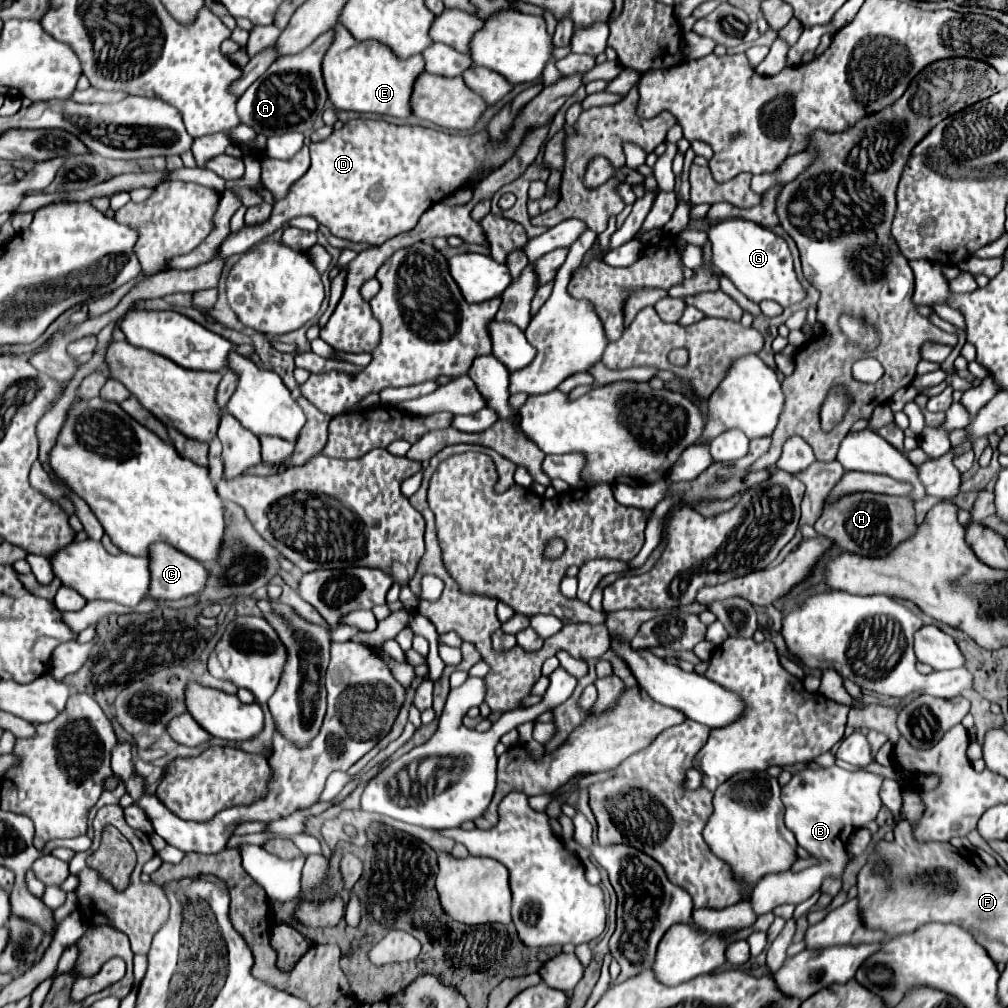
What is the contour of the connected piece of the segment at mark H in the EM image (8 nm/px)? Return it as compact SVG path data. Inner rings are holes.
M853 492L839 496L839 500L835 502L827 502L813 528L817 530L817 534L831 538L845 552L869 558L881 558L889 554L891 548L895 548L895 544L915 534L917 524L913 502L909 498L873 494L873 492Z

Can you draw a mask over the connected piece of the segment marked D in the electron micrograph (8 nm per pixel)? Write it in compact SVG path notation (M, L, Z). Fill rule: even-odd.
M567 76L561 78L561 82L553 86L545 86L541 94L537 94L527 106L523 106L513 120L513 126L507 130L507 138L503 142L495 142L489 138L487 130L481 130L477 134L469 136L457 136L457 134L447 134L439 132L433 128L423 128L423 126L407 126L407 124L389 124L385 120L349 120L341 130L335 130L327 140L321 142L311 142L311 166L309 170L289 188L287 196L273 206L273 214L265 224L259 226L245 226L237 234L229 234L229 238L223 242L219 256L229 258L233 254L243 254L251 246L255 246L261 238L273 234L277 228L281 228L285 222L297 216L313 216L319 224L327 226L333 236L345 238L349 242L367 242L373 246L379 246L387 242L389 238L395 238L403 232L409 232L419 216L437 204L439 200L445 200L453 192L461 190L463 186L469 186L469 182L475 178L475 174L481 174L485 170L493 172L495 168L503 166L515 150L521 146L525 134L533 128L547 126L551 124L559 108L565 104L565 100L581 86L581 76Z

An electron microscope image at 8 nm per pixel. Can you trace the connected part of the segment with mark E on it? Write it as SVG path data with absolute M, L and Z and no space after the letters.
M333 26L335 36L325 52L321 72L325 78L325 88L329 92L329 100L337 110L353 110L353 112L373 112L387 114L395 118L407 118L411 86L415 78L425 70L421 54L409 56L401 60L395 56L389 46L383 46L375 40L355 40L345 26Z

